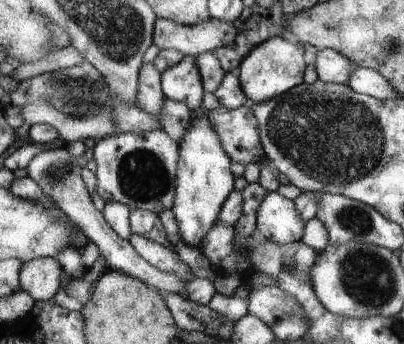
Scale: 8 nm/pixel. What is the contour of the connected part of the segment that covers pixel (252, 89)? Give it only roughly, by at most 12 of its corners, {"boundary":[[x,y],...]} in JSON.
{"boundary":[[290,37],[252,48],[236,69],[249,104],[304,83],[310,57]]}

